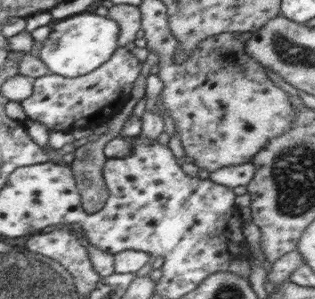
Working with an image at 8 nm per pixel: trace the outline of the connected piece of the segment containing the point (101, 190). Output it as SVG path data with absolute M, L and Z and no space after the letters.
M149 51L148 56L144 61L144 66L142 66L140 73L138 73L138 77L136 77L134 83L132 83L132 93L130 93L130 99L128 99L128 103L124 103L124 107L121 107L120 111L117 112L116 115L111 116L110 119L106 121L106 125L109 127L108 131L106 131L106 133L97 135L96 140L87 141L84 145L78 146L73 151L73 159L70 163L72 178L74 178L74 187L78 192L81 206L84 208L86 213L94 213L95 211L98 211L102 205L104 205L105 199L108 197L108 190L106 189L106 185L103 182L101 172L104 161L107 159L103 154L104 144L106 144L106 142L112 138L119 137L120 129L131 116L133 106L140 98L144 96L145 81L146 77L149 75L148 70L156 63L156 54L154 51Z

